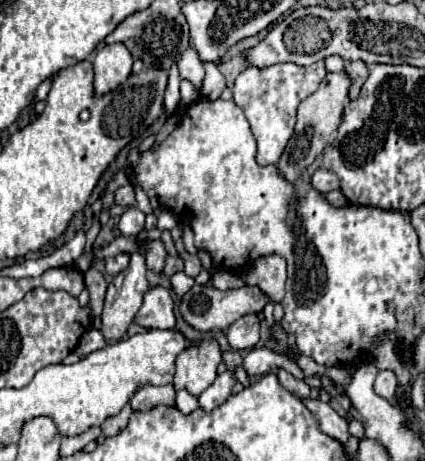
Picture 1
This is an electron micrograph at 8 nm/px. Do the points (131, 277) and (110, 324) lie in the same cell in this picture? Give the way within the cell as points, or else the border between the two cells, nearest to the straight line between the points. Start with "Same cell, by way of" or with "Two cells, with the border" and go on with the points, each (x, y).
Same cell, by way of (128, 304)

